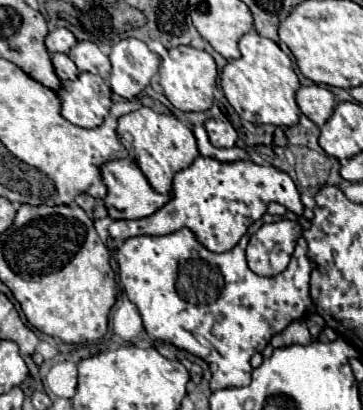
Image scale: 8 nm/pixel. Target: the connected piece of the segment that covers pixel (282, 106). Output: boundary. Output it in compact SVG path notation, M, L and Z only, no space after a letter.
M255 30L247 32L239 40L239 50L243 54L241 60L229 60L227 66L223 68L223 74L221 74L221 88L223 88L229 104L235 108L235 112L243 120L253 122L253 124L273 124L273 126L295 126L295 124L299 124L301 110L297 106L295 92L299 90L301 84L299 84L299 78L293 70L291 58L273 40L259 36Z

